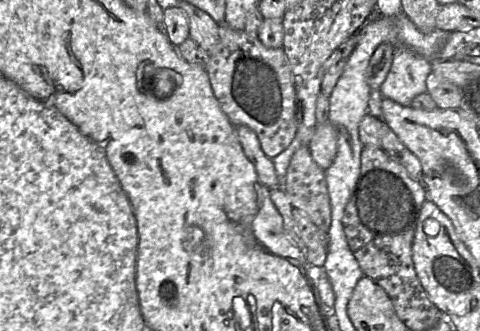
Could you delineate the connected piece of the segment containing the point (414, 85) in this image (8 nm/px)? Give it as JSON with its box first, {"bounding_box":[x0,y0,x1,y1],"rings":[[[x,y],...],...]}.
{"bounding_box":[379,46,430,106],"rings":[[[398,46],[379,91],[384,98],[403,106],[411,106],[416,96],[426,93],[426,79],[430,73],[429,61],[408,48]]]}

